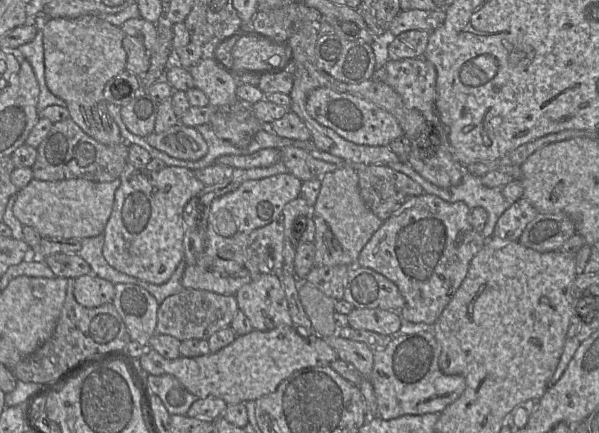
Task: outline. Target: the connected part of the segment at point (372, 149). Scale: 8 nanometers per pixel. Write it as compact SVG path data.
M325 126L325 134L333 140L329 153L353 164L389 164L400 162L389 146L360 145L344 139Z

